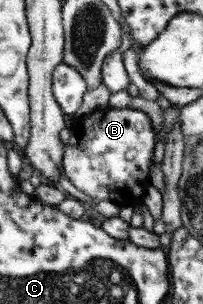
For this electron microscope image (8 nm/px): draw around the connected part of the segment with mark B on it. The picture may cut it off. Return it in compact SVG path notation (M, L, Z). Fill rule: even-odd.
M107 106L98 108L92 115L76 117L73 124L73 136L65 144L64 168L66 177L75 188L92 199L107 200L116 205L130 205L130 200L142 200L144 188L150 184L150 164L156 152L156 132L152 120L142 110L125 107L117 109Z

